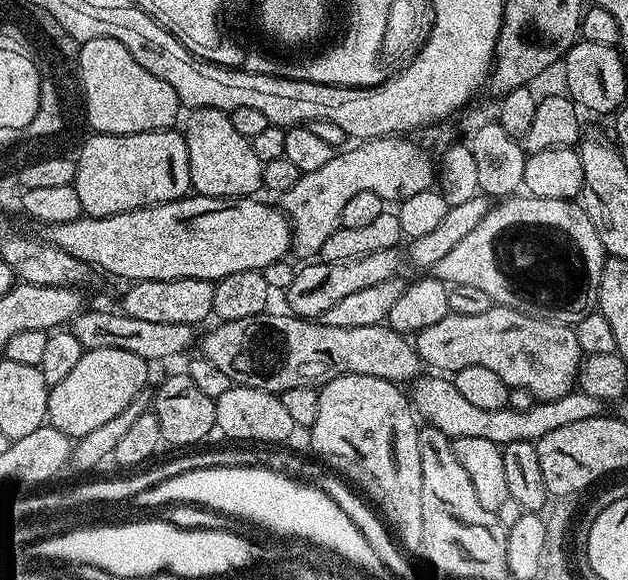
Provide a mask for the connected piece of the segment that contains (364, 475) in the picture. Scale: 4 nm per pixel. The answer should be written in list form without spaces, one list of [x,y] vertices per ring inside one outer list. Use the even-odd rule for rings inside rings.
[[[334,377],[334,381],[319,388],[318,417],[314,417],[310,435],[312,447],[318,454],[341,459],[357,471],[356,479],[364,486],[363,494],[374,504],[375,510],[382,516],[399,546],[405,552],[416,553],[422,545],[422,461],[418,453],[420,427],[409,396],[400,391],[403,390],[397,384],[382,377]]]

